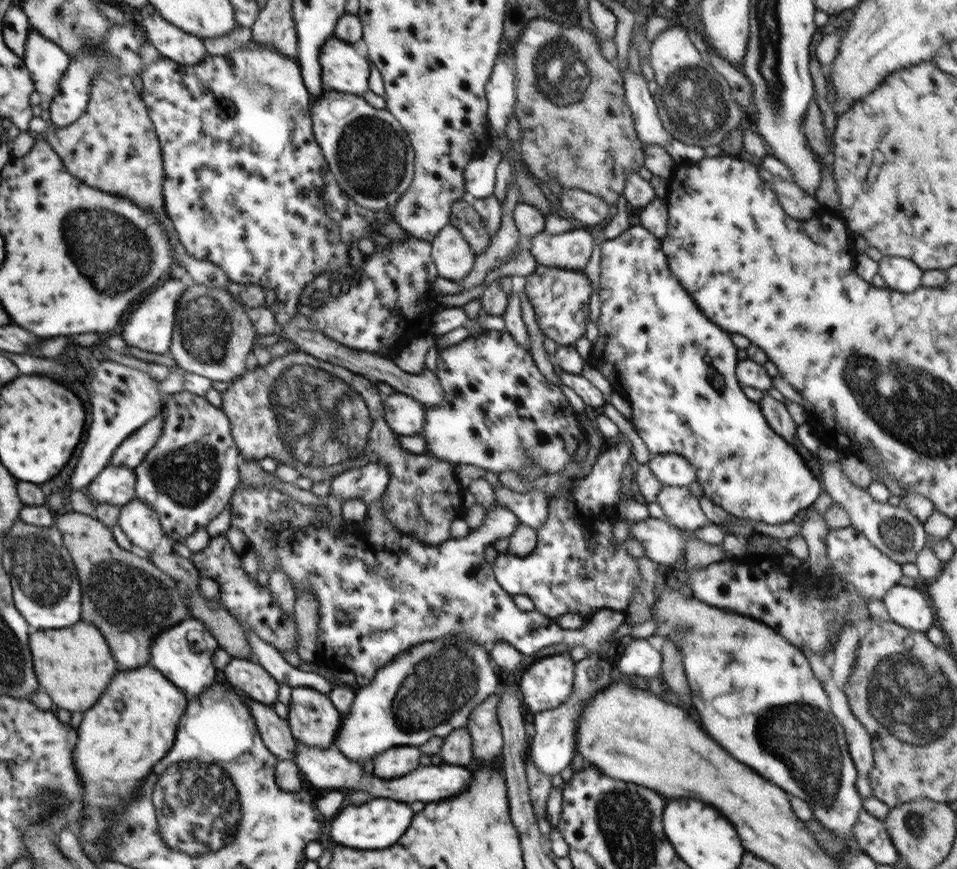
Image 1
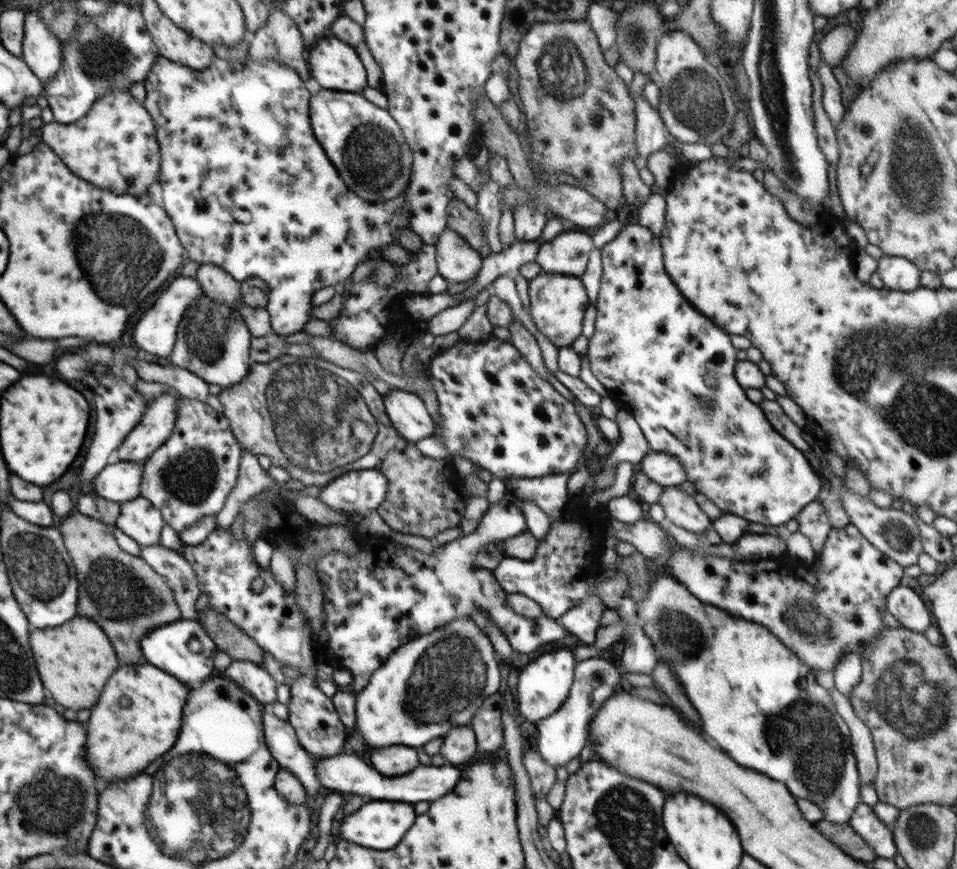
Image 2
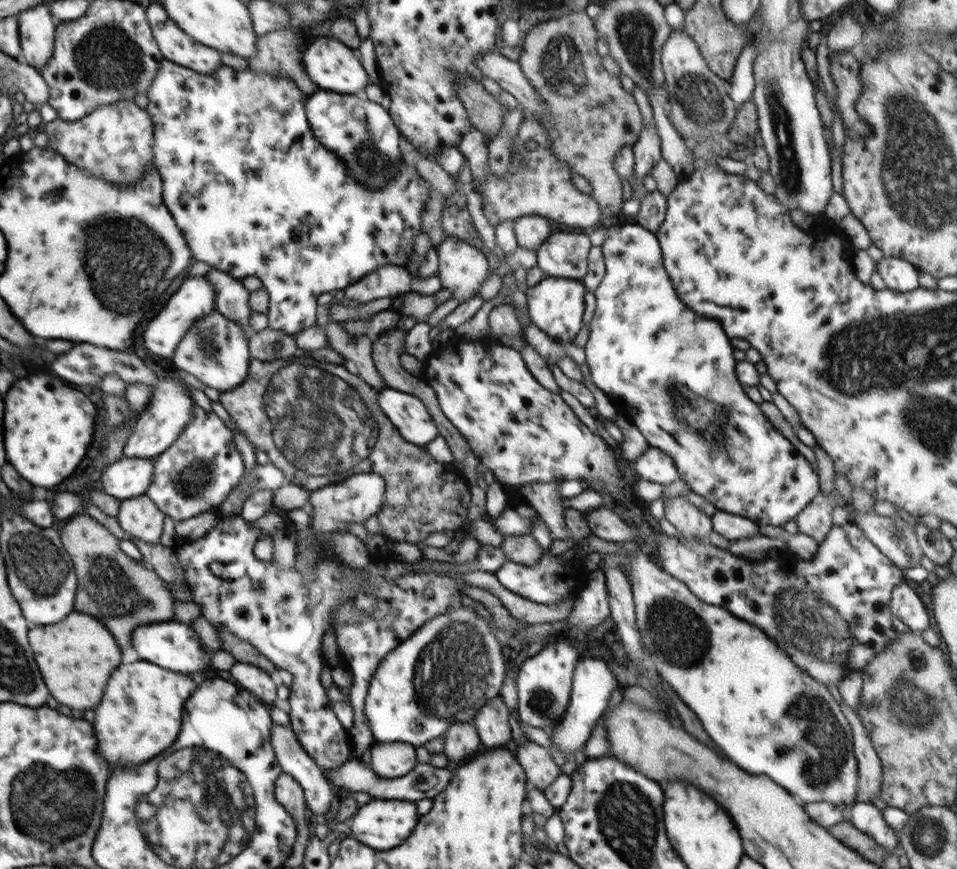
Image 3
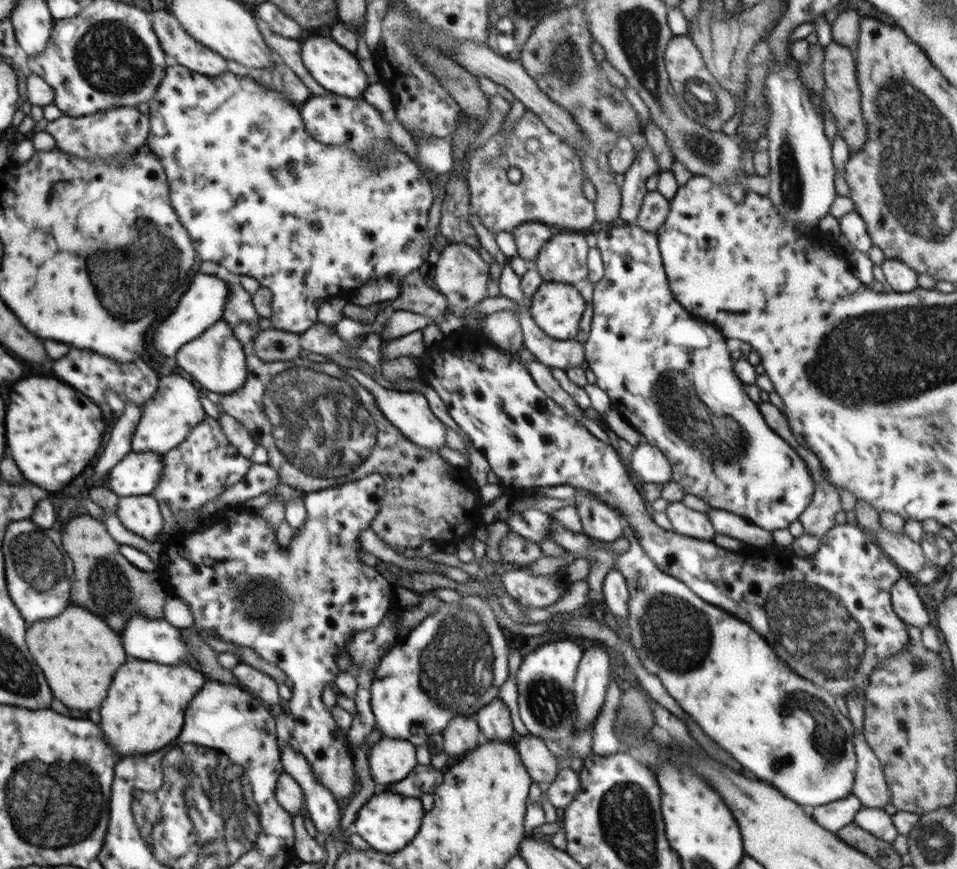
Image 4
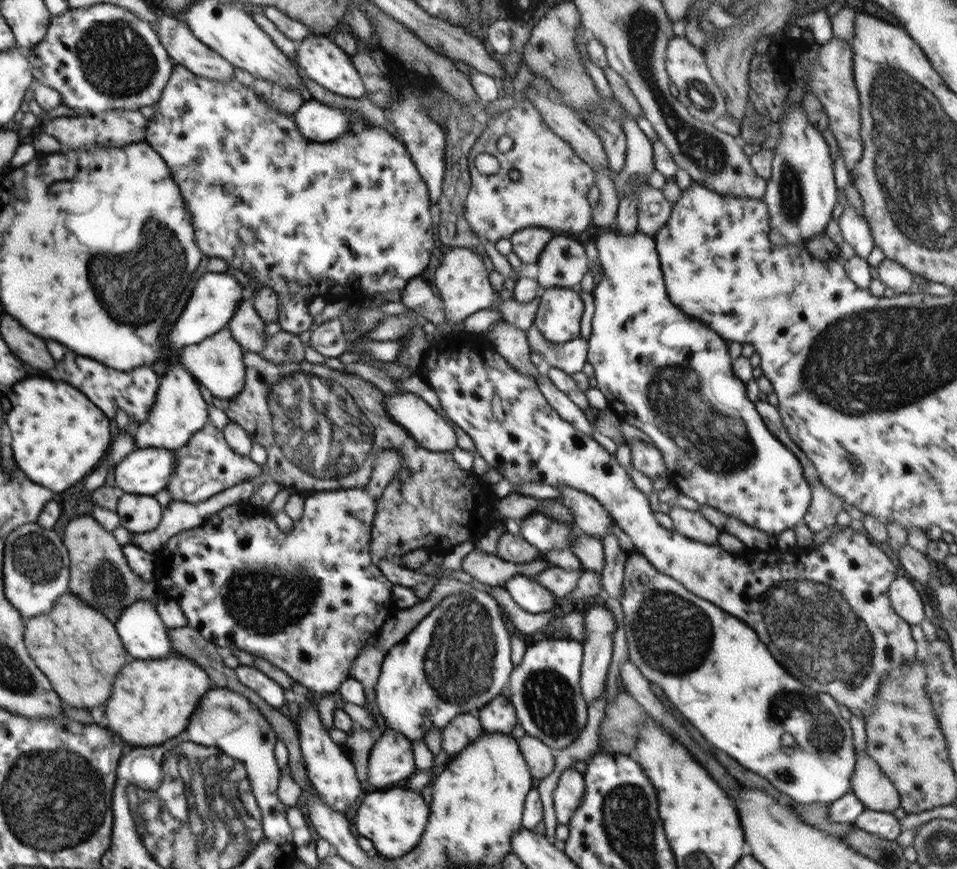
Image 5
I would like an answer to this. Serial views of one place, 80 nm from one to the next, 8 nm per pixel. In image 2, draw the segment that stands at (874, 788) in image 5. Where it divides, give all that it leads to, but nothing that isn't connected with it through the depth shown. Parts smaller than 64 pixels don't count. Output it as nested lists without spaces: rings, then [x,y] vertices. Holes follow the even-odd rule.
[[[838,689],[829,691],[837,713],[849,726],[852,750],[857,762],[861,786],[872,785],[877,775],[878,761],[873,738],[863,719],[856,716],[850,699]]]

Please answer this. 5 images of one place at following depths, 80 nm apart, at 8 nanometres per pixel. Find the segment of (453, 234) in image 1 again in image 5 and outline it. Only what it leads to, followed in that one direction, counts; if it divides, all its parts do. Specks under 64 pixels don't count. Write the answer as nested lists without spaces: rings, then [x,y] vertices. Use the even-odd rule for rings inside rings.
[[[450,247],[439,253],[440,261],[434,274],[434,286],[442,297],[442,309],[448,322],[463,322],[478,310],[488,310],[495,304],[501,304],[501,296],[492,289],[489,273],[481,257],[467,248]]]

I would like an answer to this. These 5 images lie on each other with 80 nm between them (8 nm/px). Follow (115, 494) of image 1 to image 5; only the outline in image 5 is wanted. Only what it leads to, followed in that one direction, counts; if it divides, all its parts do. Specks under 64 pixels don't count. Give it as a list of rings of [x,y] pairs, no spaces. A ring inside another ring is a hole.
[[[148,447],[136,449],[125,456],[114,468],[114,484],[124,493],[153,496],[164,490],[170,483],[170,472],[176,469],[176,455],[174,451]]]

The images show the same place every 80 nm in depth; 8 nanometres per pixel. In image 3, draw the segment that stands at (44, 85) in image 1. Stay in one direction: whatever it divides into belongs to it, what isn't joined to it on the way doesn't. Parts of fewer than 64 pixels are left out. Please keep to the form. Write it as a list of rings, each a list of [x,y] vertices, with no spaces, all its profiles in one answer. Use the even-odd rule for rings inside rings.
[[[42,3],[21,10],[17,14],[22,53],[28,65],[33,66],[36,70],[42,68],[50,60],[53,53],[57,20],[49,9],[48,3]]]

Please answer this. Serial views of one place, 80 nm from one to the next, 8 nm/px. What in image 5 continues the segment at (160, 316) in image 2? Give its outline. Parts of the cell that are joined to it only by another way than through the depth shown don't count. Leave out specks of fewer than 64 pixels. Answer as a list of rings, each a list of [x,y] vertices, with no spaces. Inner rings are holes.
[[[208,271],[200,276],[193,290],[192,298],[188,299],[182,314],[166,336],[167,344],[164,344],[164,348],[177,350],[182,346],[198,344],[212,335],[220,333],[223,328],[228,326],[245,293],[247,293],[246,288],[231,271],[223,273]]]

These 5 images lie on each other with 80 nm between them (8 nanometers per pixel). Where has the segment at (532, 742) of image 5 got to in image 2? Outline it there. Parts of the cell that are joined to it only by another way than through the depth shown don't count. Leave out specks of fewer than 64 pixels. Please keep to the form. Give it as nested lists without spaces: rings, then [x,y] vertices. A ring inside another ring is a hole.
[[[531,746],[522,755],[522,762],[531,780],[534,798],[544,798],[556,779],[556,769],[545,762],[544,758]]]

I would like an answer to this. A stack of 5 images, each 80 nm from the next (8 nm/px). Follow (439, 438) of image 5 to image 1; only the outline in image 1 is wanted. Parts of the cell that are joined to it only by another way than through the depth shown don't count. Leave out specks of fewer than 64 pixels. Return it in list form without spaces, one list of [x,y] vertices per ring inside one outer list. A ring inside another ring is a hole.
[[[394,392],[384,397],[384,419],[399,436],[421,434],[425,425],[426,408],[406,394]]]

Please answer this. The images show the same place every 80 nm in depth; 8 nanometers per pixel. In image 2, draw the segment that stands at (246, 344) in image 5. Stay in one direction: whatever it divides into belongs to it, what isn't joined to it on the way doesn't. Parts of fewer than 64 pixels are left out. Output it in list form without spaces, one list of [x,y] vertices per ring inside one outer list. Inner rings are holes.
[[[202,264],[194,279],[203,286],[203,292],[212,300],[223,302],[238,311],[243,302],[240,283],[225,270],[211,264]]]

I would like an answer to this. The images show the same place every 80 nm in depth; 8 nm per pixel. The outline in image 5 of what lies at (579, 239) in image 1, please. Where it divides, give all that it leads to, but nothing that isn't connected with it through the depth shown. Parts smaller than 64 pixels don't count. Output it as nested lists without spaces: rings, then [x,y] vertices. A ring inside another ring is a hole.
[[[569,236],[552,237],[537,260],[536,280],[542,288],[573,289],[578,286],[590,266],[584,247]]]

